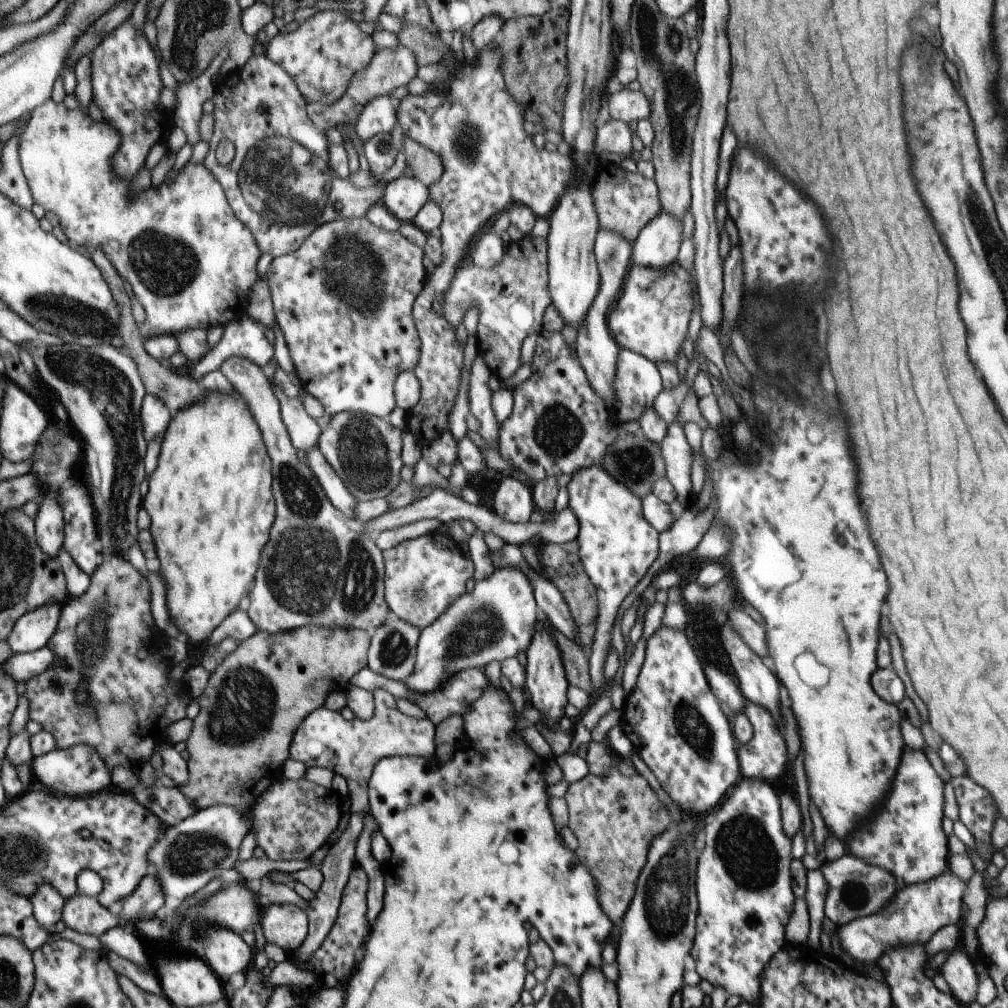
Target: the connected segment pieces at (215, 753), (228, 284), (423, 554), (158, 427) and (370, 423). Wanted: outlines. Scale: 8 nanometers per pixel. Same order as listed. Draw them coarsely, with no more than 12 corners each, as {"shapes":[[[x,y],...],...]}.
{"shapes":[[[369,636],[238,642],[209,674],[174,786],[251,809],[301,720],[366,668]],[[50,99],[17,158],[101,248],[141,342],[246,313],[260,254],[203,161],[129,198],[117,132]],[[437,531],[381,554],[386,606],[419,632],[474,572]],[[145,394],[139,408],[144,440],[162,438],[171,419],[164,402]],[[339,412],[319,452],[357,501],[400,480],[401,432]]]}

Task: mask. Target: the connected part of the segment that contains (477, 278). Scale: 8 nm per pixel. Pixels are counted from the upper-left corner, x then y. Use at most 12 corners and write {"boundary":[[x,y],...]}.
{"boundary":[[544,240],[503,246],[459,266],[441,316],[477,310],[477,352],[504,382],[550,303]]}

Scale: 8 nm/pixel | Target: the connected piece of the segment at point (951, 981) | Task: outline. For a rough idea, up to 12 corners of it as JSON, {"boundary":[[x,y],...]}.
{"boundary":[[951,950],[937,971],[966,1007],[975,1001],[977,974],[965,952]]}

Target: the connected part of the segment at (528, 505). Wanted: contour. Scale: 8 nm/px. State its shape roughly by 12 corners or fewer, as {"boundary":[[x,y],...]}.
{"boundary":[[499,475],[489,509],[509,524],[535,510],[530,489]]}

